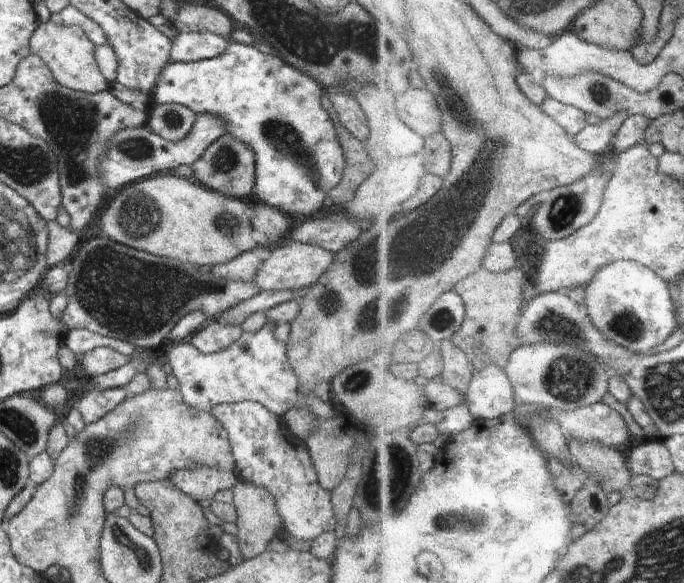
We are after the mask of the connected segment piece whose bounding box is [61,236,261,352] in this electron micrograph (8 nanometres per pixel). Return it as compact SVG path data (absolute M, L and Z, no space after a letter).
M96 236L88 242L82 242L80 250L74 254L68 286L61 292L67 298L66 308L61 313L61 321L66 329L86 329L113 339L127 340L138 350L156 352L168 341L170 331L190 310L202 310L208 319L215 319L220 313L261 292L254 281L225 281L211 272L203 274L194 265L182 264L174 259L156 258L112 240Z

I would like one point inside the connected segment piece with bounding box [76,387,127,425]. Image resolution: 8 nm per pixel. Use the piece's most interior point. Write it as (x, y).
(94, 405)

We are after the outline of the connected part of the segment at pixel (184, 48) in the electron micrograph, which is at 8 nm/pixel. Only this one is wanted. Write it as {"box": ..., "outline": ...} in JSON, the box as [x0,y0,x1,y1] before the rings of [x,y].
{"box":[169,32,228,63],"outline":[[[181,32],[172,41],[169,55],[175,63],[202,61],[220,56],[228,43],[214,33]]]}

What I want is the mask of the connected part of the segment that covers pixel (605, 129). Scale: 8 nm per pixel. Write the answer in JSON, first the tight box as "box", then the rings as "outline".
{"box":[575,111,630,156],"outline":[[[622,111],[602,124],[588,125],[576,136],[575,141],[580,144],[580,148],[584,148],[592,154],[604,156],[614,148],[612,141],[615,140],[616,134],[620,132],[622,125],[630,116],[628,111]]]}

